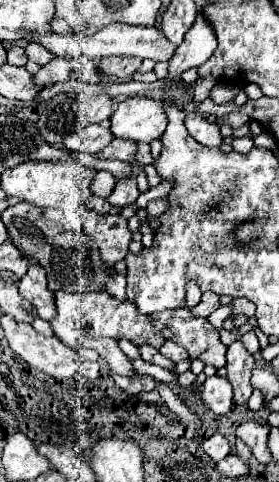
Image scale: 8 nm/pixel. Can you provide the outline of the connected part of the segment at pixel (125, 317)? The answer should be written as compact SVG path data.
M58 291L56 293L56 309L58 309L58 317L50 321L56 337L66 343L66 345L76 345L80 341L80 337L126 337L130 339L134 345L142 345L148 343L156 349L162 347L164 337L158 331L156 325L152 325L148 315L142 315L138 311L138 307L134 307L134 303L130 301L118 301L112 295L108 295L106 291L100 293L64 293Z

